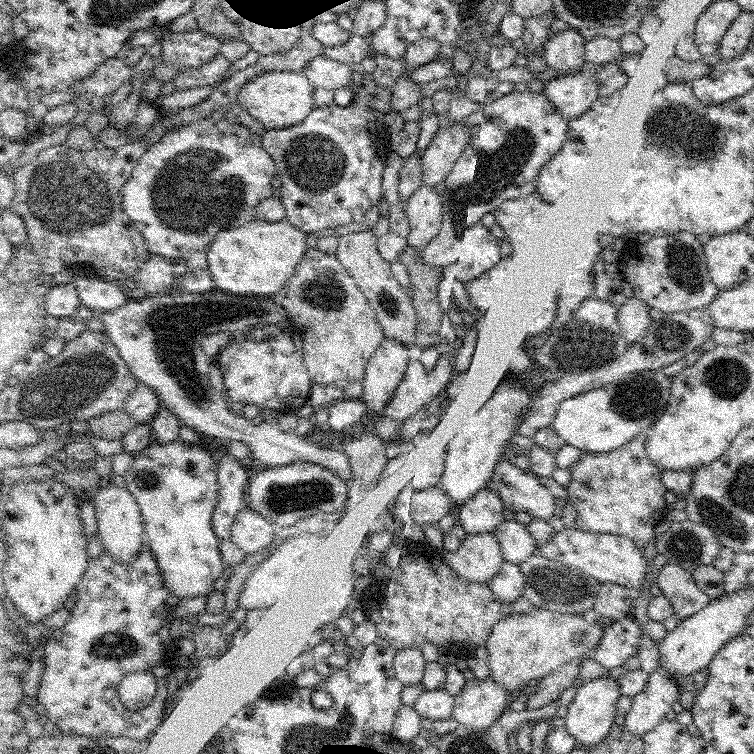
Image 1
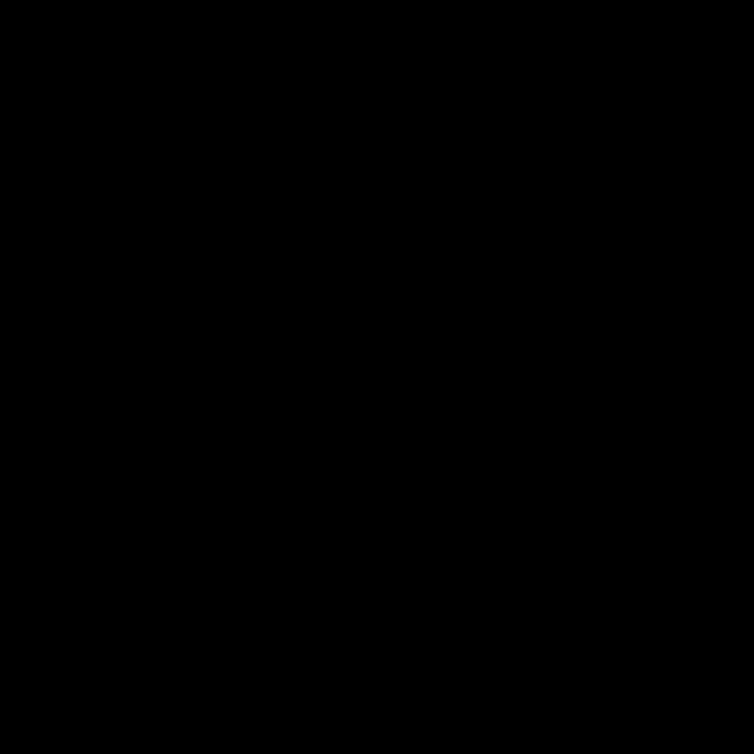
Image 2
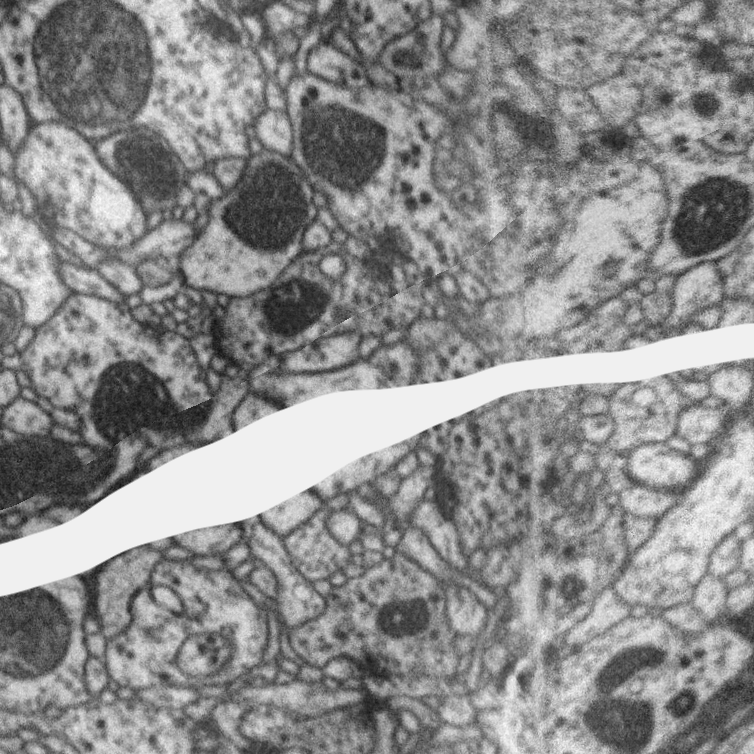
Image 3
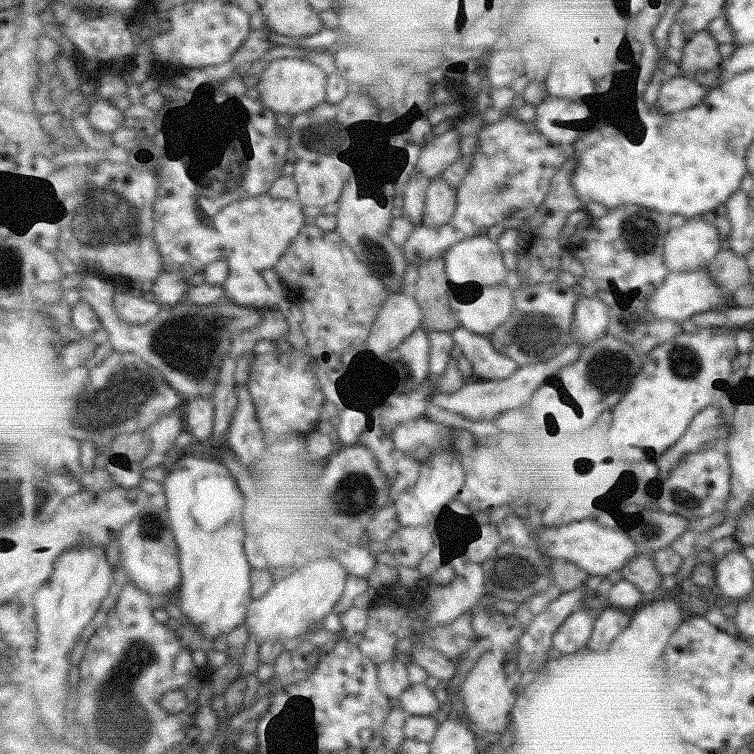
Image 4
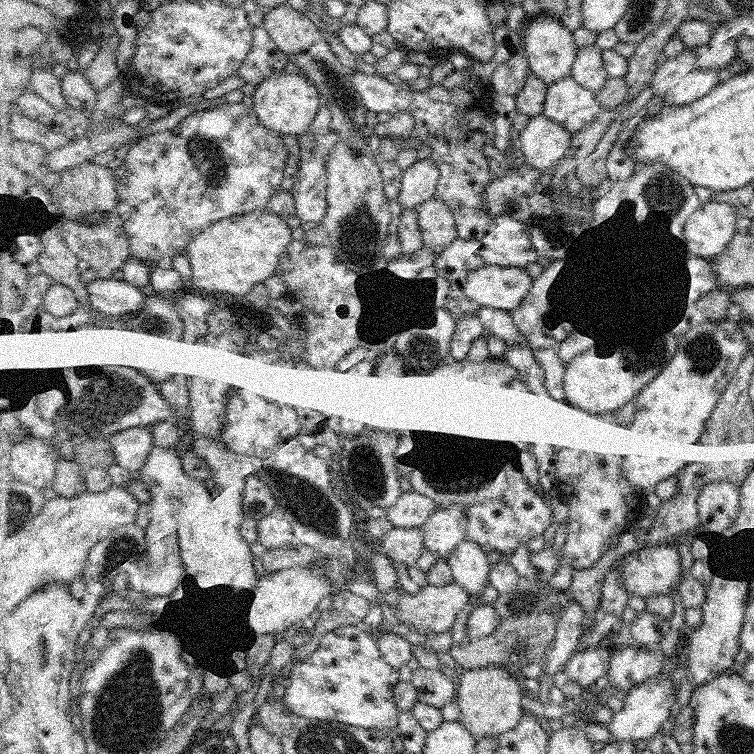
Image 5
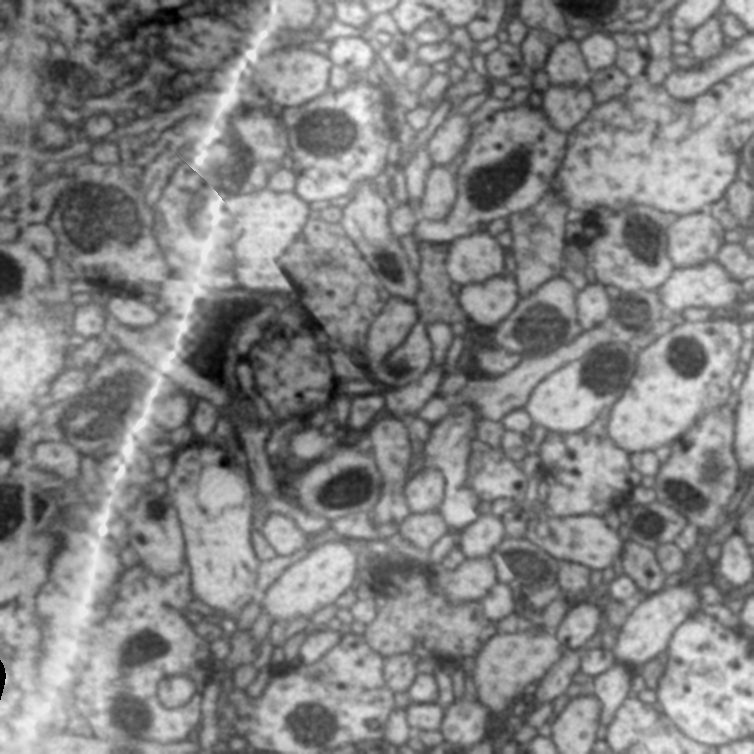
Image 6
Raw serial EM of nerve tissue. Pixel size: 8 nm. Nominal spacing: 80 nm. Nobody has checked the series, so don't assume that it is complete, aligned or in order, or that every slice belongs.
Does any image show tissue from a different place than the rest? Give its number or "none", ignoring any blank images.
3

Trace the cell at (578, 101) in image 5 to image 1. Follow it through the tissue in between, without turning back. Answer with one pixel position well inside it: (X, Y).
(567, 53)

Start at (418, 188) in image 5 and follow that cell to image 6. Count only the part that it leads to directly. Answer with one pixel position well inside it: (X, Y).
(454, 134)

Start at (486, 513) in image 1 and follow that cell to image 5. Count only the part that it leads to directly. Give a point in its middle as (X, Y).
(473, 572)

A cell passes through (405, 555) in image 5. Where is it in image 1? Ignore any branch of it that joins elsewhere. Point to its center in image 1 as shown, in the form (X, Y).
(427, 507)

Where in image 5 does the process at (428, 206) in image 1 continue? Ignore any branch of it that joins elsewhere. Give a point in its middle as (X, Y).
(439, 227)

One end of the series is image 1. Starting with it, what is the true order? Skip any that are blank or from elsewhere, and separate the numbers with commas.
1, 6, 4, 5

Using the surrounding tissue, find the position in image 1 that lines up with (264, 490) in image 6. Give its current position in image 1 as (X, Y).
(230, 489)

